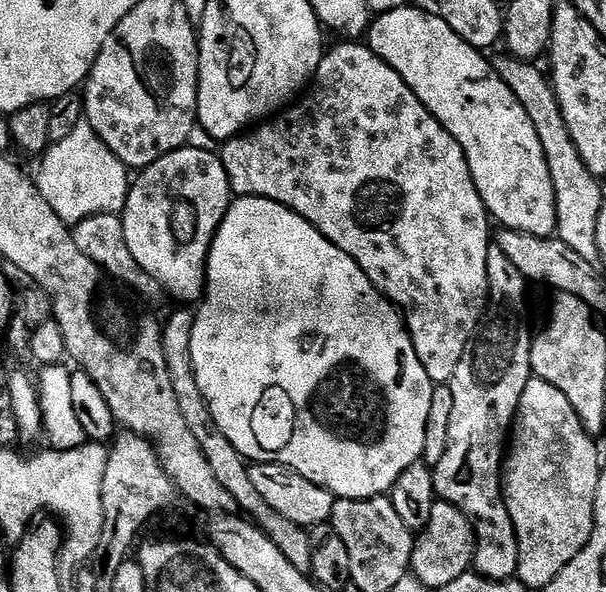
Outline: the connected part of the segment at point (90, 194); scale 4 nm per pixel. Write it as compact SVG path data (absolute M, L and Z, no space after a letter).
M79 119L62 137L48 144L38 161L39 170L33 173L35 188L39 191L39 197L45 199L45 203L62 221L74 223L93 213L118 210L127 198L127 167L117 160L109 147L105 147L105 143L101 143L86 119Z

